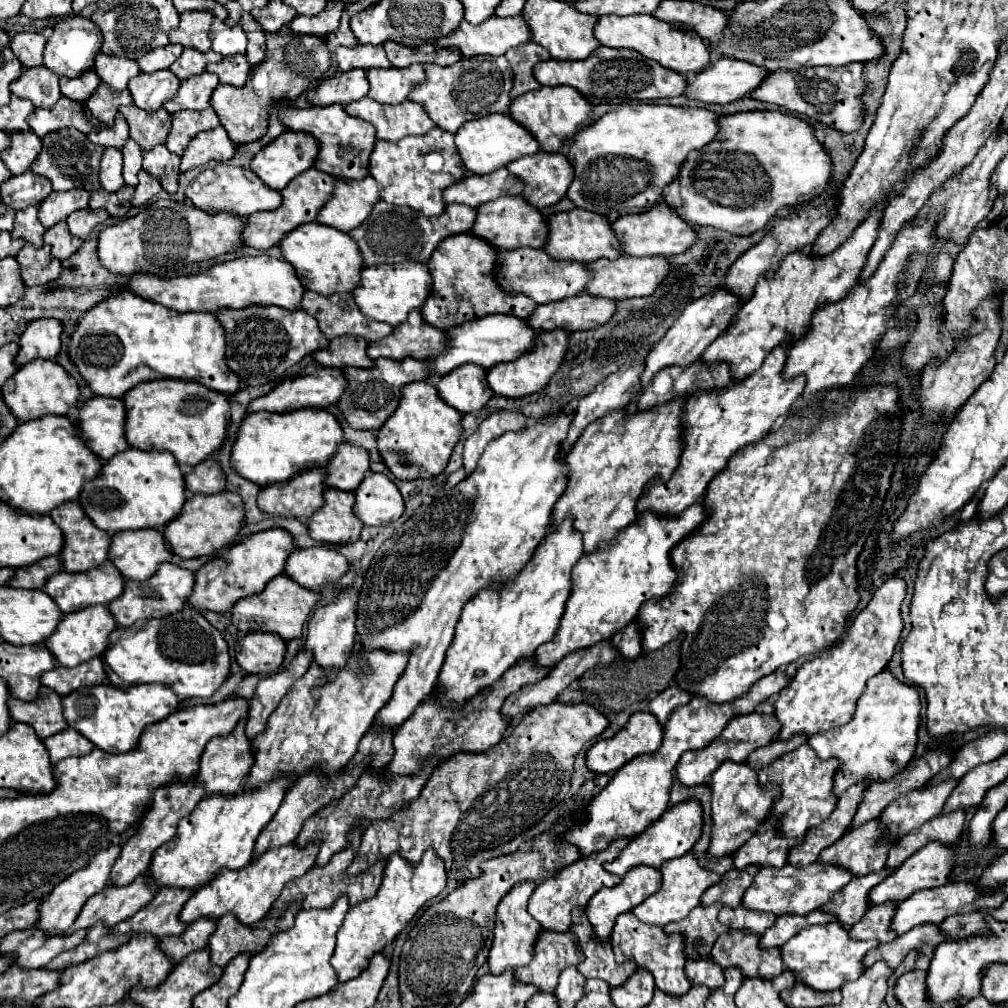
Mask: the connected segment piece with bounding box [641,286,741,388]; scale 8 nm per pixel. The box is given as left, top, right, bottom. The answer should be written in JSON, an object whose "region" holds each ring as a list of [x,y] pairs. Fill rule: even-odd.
{"region":[[[721,286],[717,290],[713,290],[711,294],[705,294],[703,298],[691,302],[683,314],[679,316],[679,320],[667,330],[667,334],[659,340],[659,344],[649,352],[647,362],[645,362],[645,372],[641,376],[643,388],[651,382],[651,378],[673,364],[679,364],[683,368],[687,368],[691,362],[695,362],[705,346],[709,346],[709,342],[713,342],[717,338],[717,334],[721,334],[721,330],[725,330],[725,326],[729,326],[729,318],[733,318],[733,314],[737,314],[741,306],[737,306],[737,298],[733,298],[733,294],[729,294],[729,290],[721,290]]]}

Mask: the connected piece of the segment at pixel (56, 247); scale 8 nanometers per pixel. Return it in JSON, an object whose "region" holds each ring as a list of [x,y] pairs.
{"region":[[[57,222],[57,226],[51,226],[43,234],[43,242],[53,246],[53,256],[57,260],[65,260],[71,254],[77,252],[77,248],[83,244],[79,238],[71,236],[65,222]]]}

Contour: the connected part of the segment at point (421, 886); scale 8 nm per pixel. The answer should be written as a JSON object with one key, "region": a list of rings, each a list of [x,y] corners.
{"region":[[[425,850],[421,862],[417,864],[405,862],[405,858],[399,854],[391,854],[377,894],[369,900],[361,900],[361,904],[351,906],[341,930],[337,932],[337,948],[331,956],[331,966],[335,968],[339,982],[347,982],[349,978],[359,976],[367,968],[371,956],[393,942],[397,934],[413,920],[417,910],[423,908],[439,892],[443,892],[445,878],[445,864],[435,856],[435,850]]]}

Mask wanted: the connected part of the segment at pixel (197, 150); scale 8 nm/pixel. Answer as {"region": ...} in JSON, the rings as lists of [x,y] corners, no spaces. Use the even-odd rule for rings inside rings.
{"region":[[[217,126],[213,130],[197,134],[193,142],[189,142],[189,148],[185,148],[185,154],[181,156],[181,172],[205,166],[213,160],[227,162],[235,154],[235,144],[229,140],[223,126]]]}

